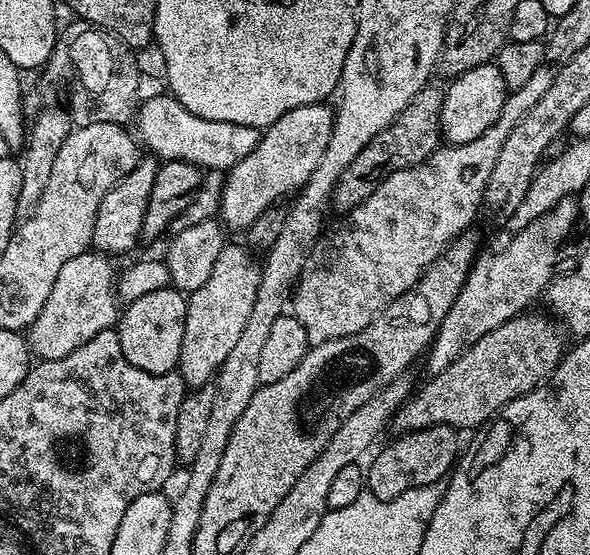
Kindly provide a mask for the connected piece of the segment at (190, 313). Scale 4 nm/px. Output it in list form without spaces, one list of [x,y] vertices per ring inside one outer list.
[[[226,243],[211,267],[207,283],[187,297],[187,319],[183,327],[183,349],[179,372],[190,390],[208,385],[216,378],[227,354],[235,348],[239,334],[255,305],[255,291],[259,291],[261,265],[244,244]]]

